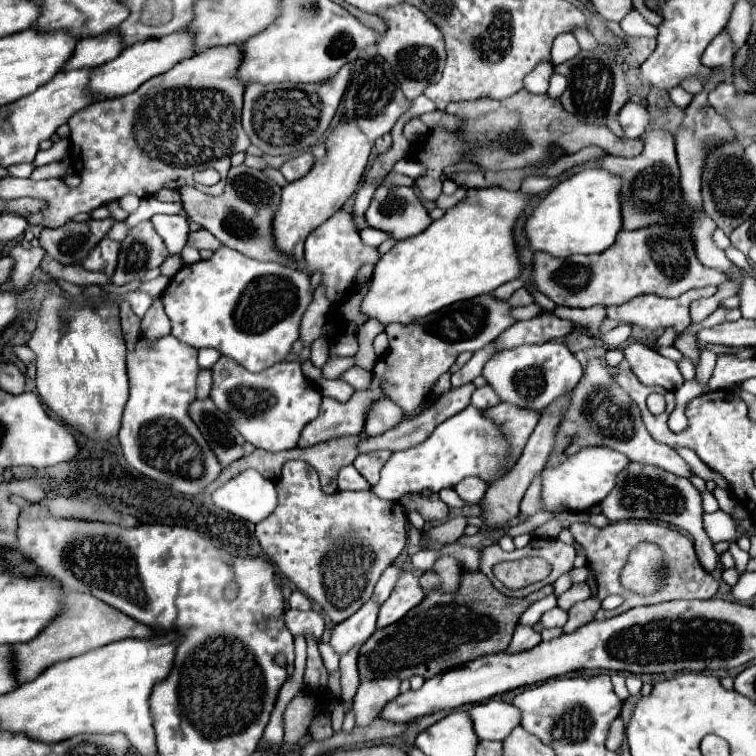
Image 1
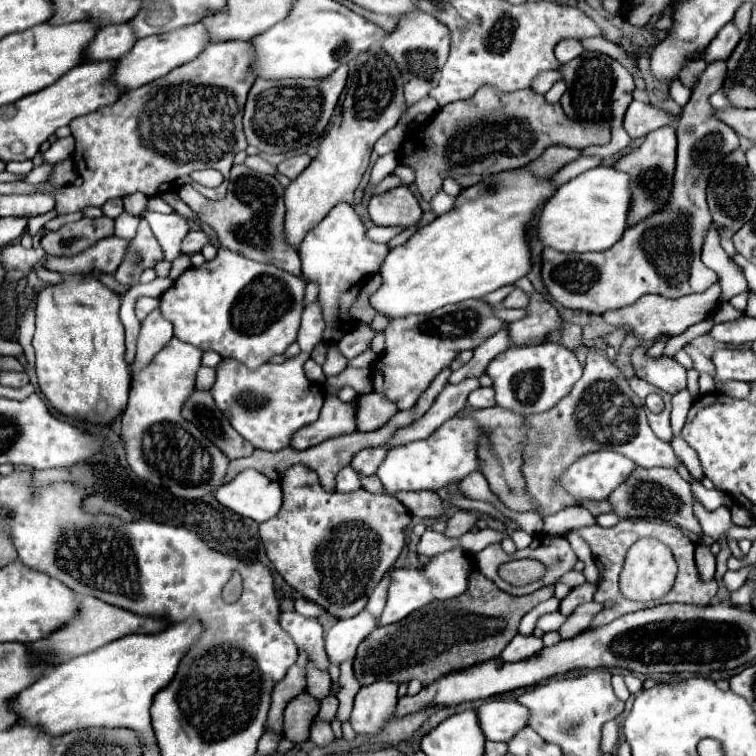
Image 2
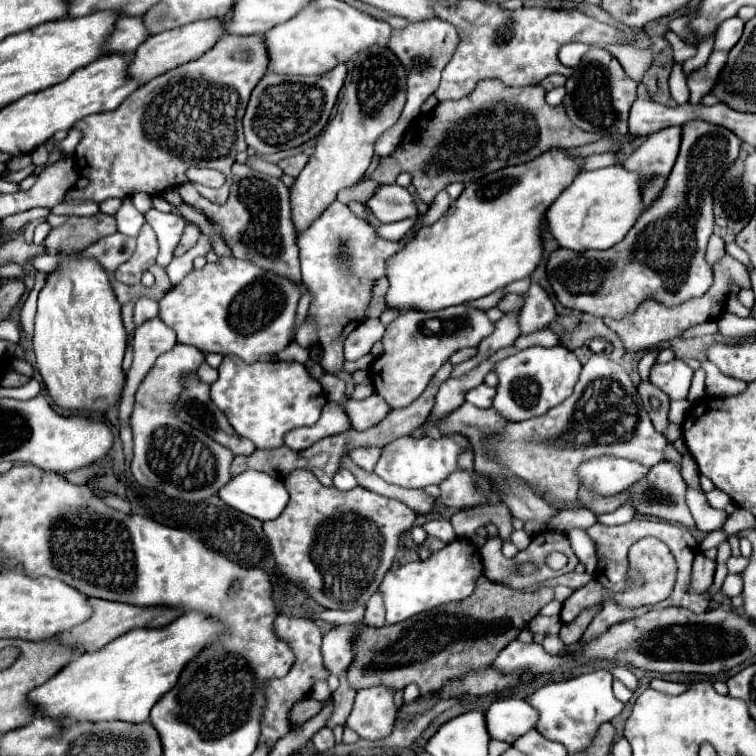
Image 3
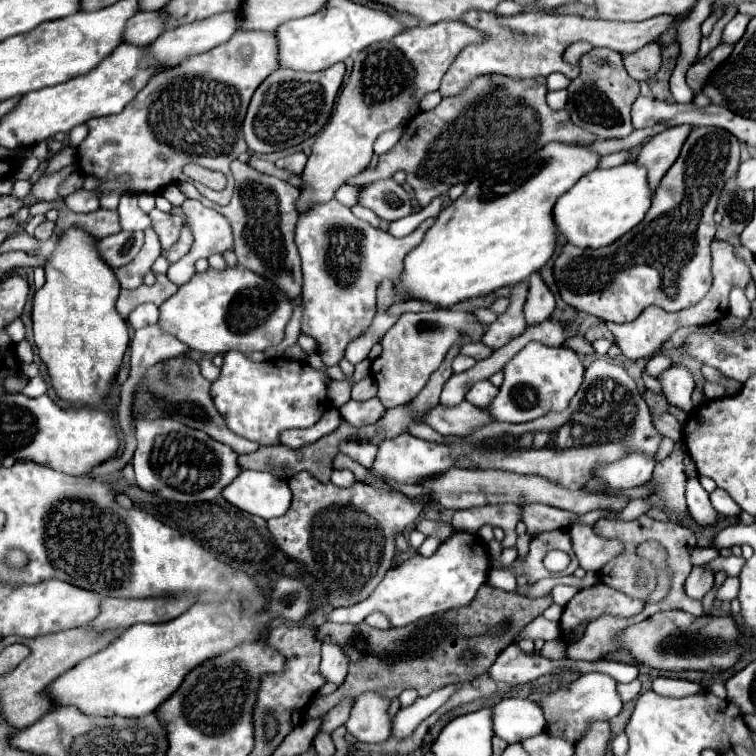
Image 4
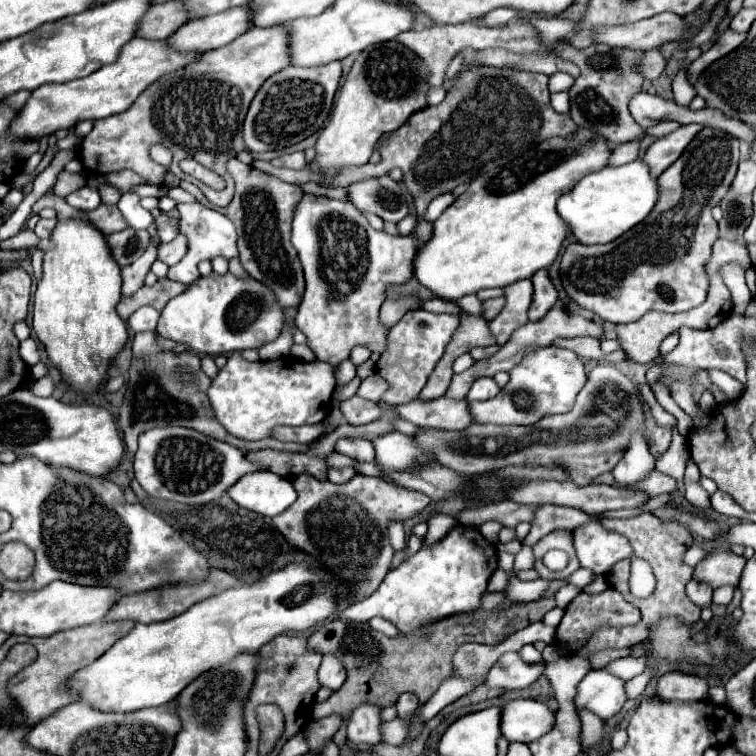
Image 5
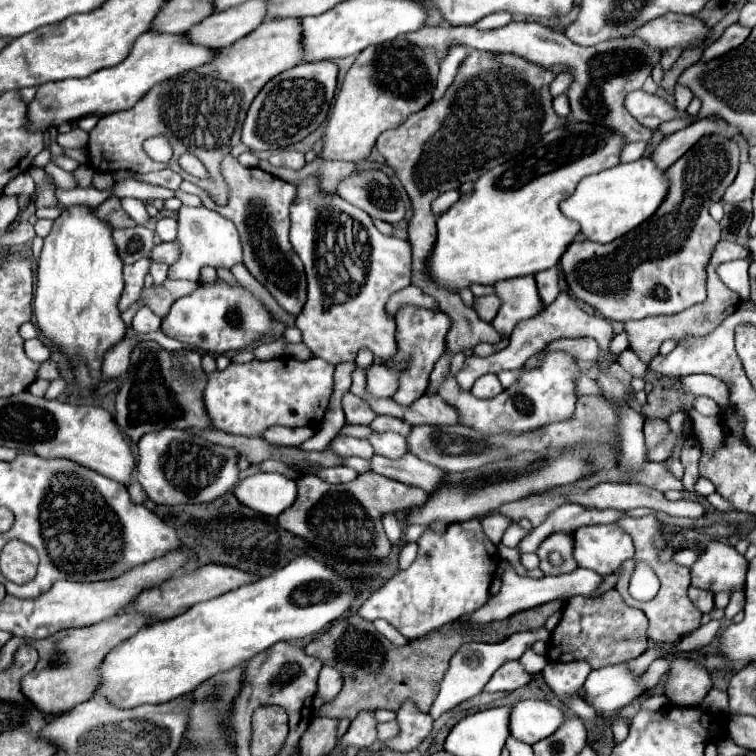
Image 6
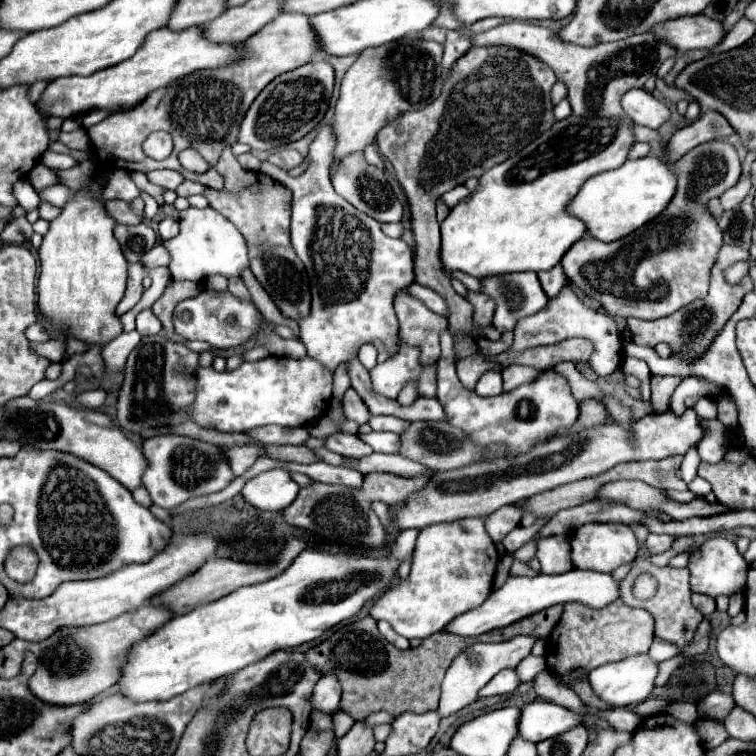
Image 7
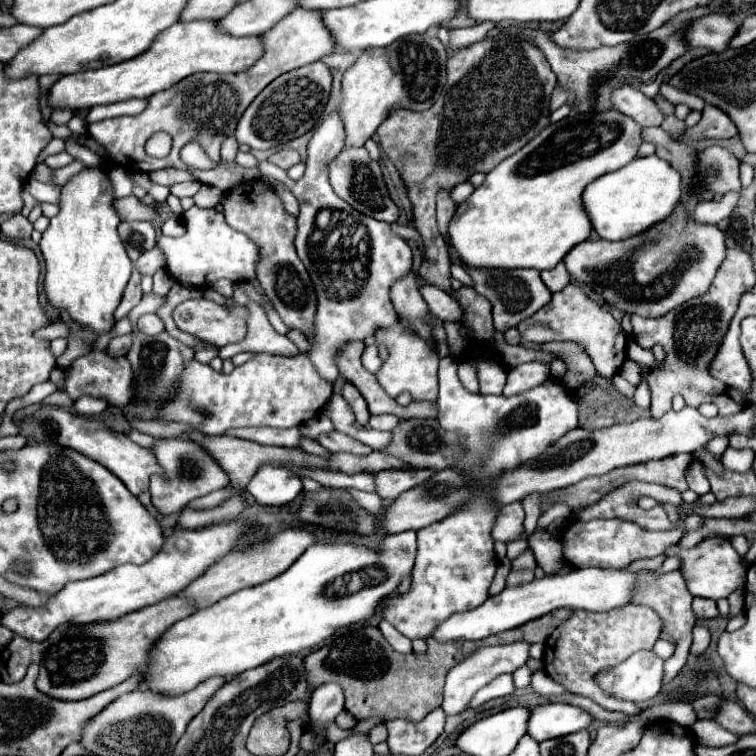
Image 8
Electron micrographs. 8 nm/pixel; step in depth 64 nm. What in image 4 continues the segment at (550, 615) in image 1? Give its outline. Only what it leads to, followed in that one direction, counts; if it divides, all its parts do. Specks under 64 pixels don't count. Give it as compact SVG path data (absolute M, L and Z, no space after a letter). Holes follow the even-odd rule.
M538 616L536 620L532 620L514 640L514 644L518 644L520 640L530 638L530 640L556 640L560 638L560 624L558 622L550 622L544 616Z

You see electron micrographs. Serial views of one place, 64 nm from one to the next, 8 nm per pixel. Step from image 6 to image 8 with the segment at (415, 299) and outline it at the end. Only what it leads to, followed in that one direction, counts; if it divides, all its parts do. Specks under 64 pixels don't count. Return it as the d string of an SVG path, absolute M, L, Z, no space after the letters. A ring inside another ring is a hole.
M422 286L422 296L428 304L428 308L442 320L452 320L452 322L460 322L462 320L462 308L460 304L446 294L444 290L436 288L436 286Z

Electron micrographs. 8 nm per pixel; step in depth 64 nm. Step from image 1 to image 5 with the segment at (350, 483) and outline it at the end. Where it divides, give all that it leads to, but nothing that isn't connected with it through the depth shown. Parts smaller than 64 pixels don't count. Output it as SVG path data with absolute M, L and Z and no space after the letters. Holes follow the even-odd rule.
M330 468L330 470L328 470L328 480L330 480L332 484L344 484L344 482L348 482L354 474L356 474L354 468L340 468L340 470Z

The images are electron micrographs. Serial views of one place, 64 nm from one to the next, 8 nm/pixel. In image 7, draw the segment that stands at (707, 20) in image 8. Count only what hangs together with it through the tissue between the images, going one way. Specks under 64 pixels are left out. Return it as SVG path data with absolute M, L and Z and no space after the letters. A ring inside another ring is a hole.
M704 14L680 16L676 20L668 20L664 24L658 24L650 32L656 32L660 40L672 44L680 52L694 50L694 48L712 50L722 42L726 34L724 24L720 20L708 18Z

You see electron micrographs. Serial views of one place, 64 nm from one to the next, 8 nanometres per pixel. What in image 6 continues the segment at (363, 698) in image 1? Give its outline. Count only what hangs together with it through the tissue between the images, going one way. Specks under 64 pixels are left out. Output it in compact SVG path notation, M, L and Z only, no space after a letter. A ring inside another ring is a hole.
M360 712L356 720L352 720L348 732L340 738L340 746L356 746L358 750L366 750L376 742L376 718L374 712Z

